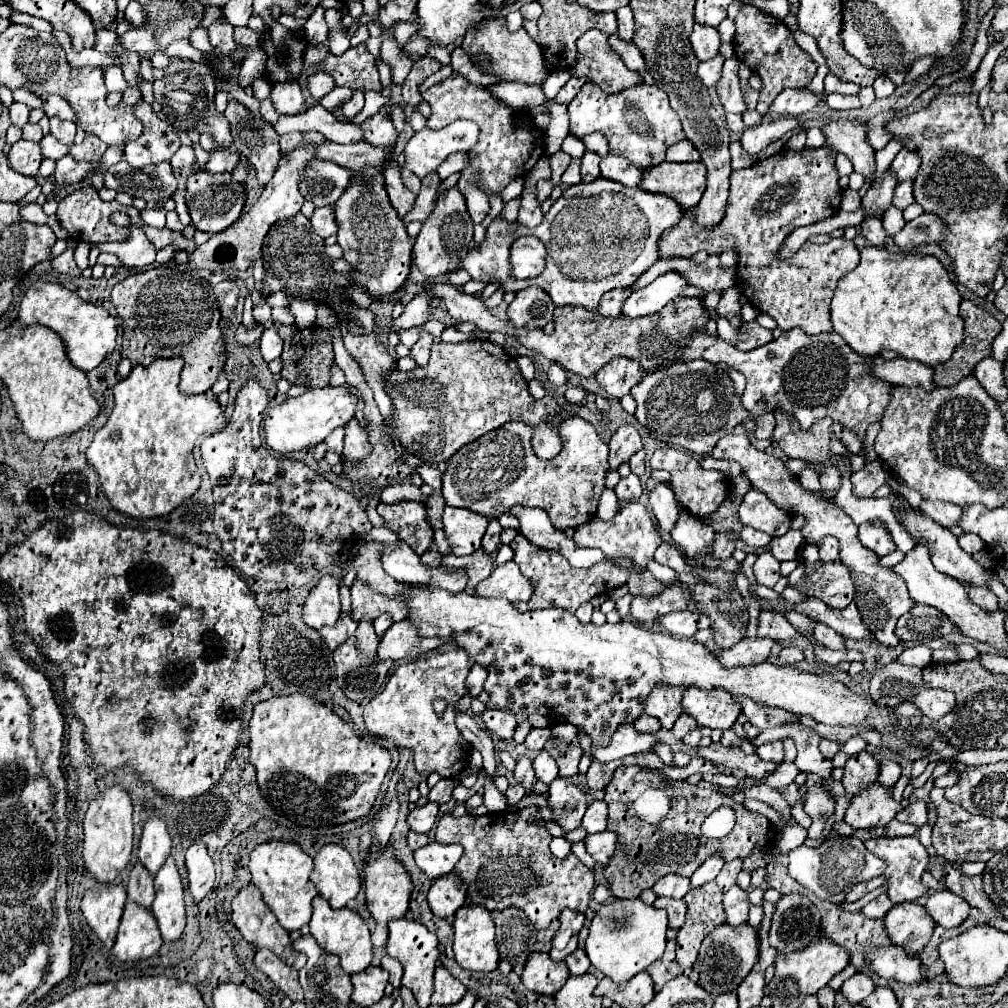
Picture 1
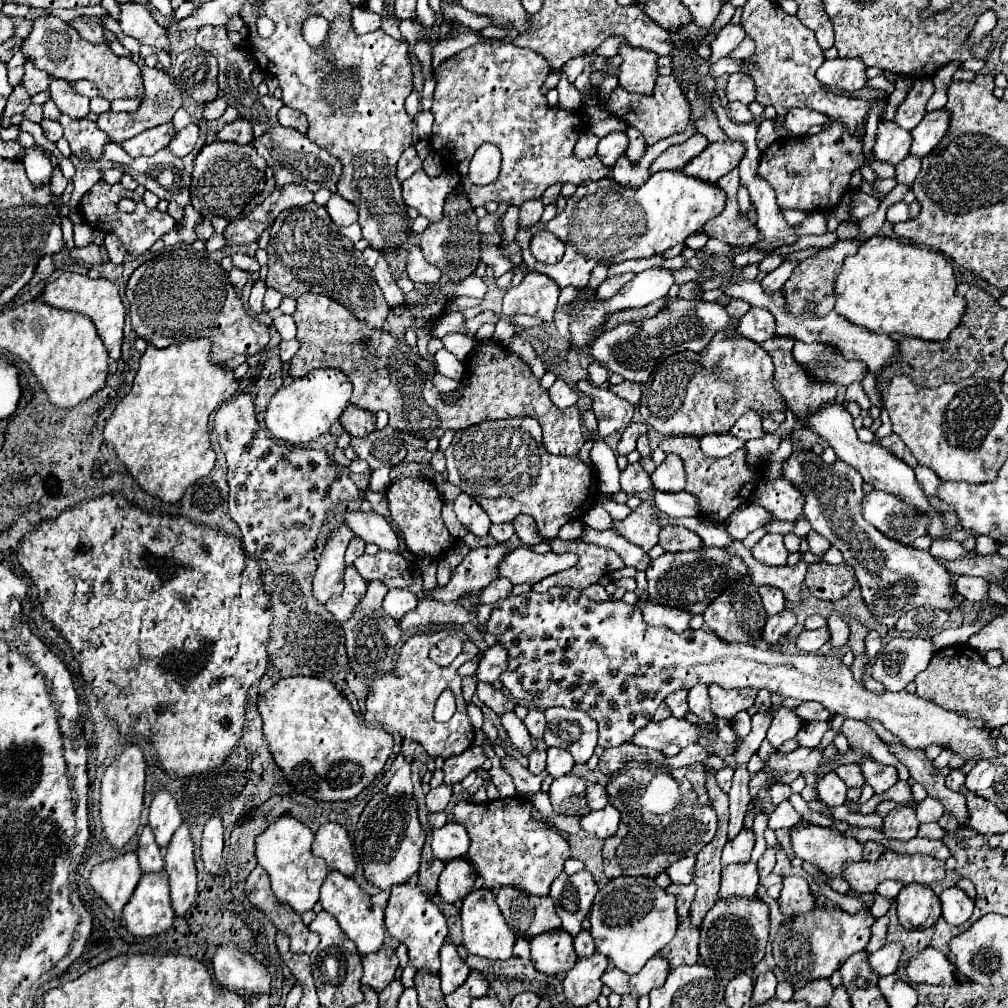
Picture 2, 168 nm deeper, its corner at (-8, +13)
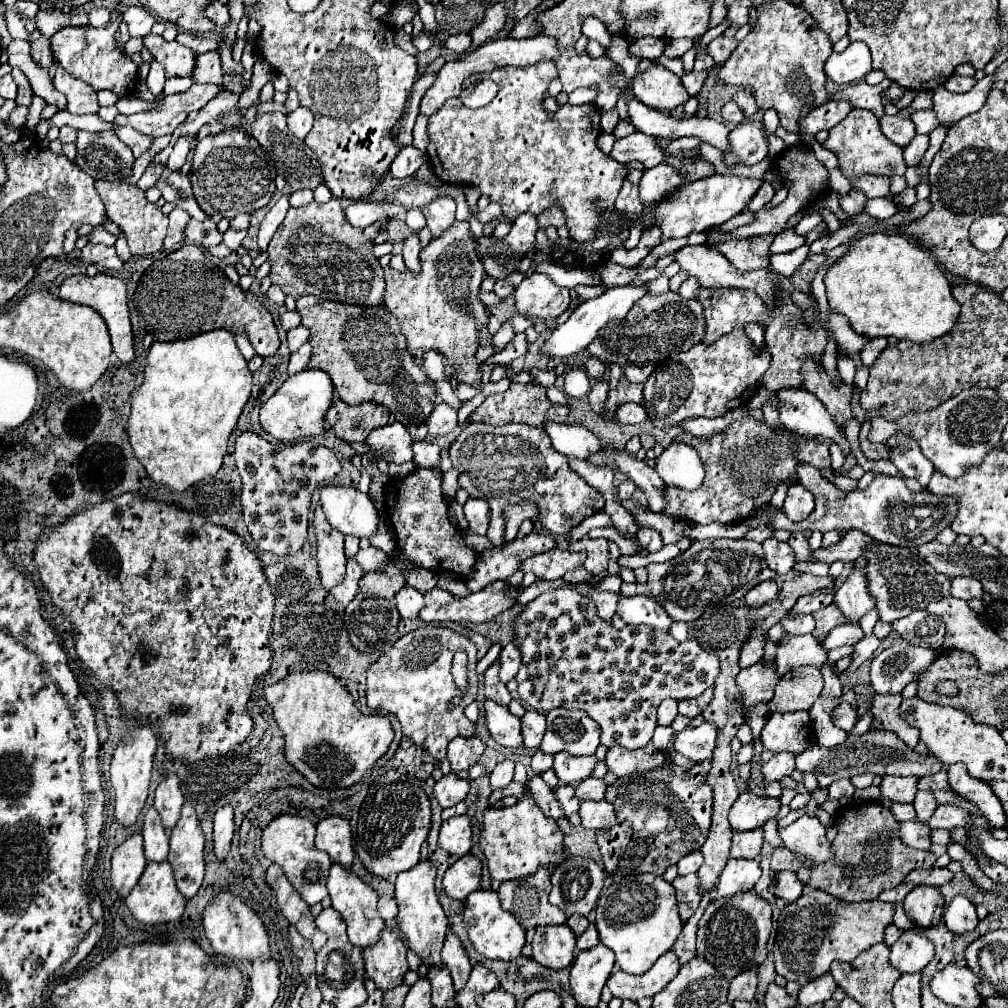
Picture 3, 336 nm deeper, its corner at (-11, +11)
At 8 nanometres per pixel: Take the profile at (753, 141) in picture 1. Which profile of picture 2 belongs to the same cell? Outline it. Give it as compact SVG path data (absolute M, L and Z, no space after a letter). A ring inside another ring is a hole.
M790 109L784 119L784 127L792 135L806 135L812 125L826 125L828 121L830 119L824 117L824 113L816 113L812 109Z

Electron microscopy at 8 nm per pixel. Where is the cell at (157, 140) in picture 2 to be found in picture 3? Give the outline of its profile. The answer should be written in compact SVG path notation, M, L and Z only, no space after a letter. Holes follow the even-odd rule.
M115 127L115 133L119 135L119 139L121 139L125 145L131 147L135 159L141 157L143 153L147 153L147 151L151 149L153 141L155 141L155 139L149 137L149 135L141 135L141 133L135 131L133 127Z

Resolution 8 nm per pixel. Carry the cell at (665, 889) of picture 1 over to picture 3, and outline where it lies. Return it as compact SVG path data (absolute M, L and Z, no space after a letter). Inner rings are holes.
M693 851L693 853L689 853L687 857L683 857L683 859L677 863L679 875L685 877L685 875L689 875L689 873L697 873L701 865L703 865L703 855L701 855L701 851Z

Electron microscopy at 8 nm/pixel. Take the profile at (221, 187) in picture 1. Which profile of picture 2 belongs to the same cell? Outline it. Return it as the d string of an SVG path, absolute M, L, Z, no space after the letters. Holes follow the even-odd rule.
M212 141L200 149L194 159L194 173L192 173L192 207L200 215L214 215L232 219L234 215L242 213L242 209L264 191L264 171L266 161L256 153L254 145L238 145L230 141Z

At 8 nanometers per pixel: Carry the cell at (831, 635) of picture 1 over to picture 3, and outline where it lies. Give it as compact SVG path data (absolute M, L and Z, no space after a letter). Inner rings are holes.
M785 615L783 617L783 627L787 629L787 631L793 631L795 635L805 635L805 633L813 633L813 629L815 629L815 619L813 619L813 615L803 615L803 617L789 617L789 615Z

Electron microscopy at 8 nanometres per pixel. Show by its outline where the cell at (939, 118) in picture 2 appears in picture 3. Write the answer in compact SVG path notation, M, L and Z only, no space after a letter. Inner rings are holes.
M985 75L981 81L977 81L977 85L963 95L955 95L951 91L947 91L943 85L939 85L933 93L933 111L939 119L939 123L943 127L953 127L959 119L963 119L965 115L971 115L975 111L979 111L985 105L987 93L993 85L993 75Z

